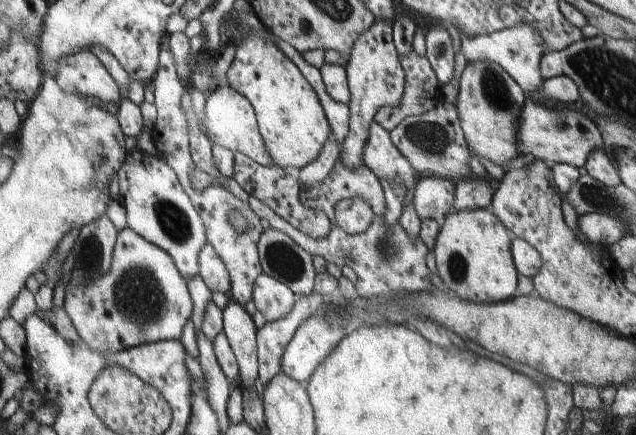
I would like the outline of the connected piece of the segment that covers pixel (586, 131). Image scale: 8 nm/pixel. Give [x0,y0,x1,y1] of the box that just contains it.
[517,97,603,167]

